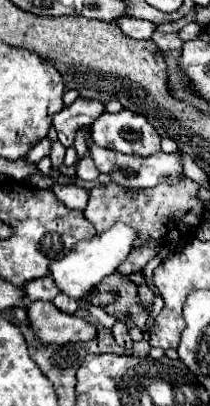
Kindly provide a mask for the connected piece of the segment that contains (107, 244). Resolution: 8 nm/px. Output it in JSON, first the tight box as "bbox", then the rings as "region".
{"bbox":[48,223,136,299],"region":[[[116,223],[110,231],[96,235],[90,241],[80,241],[76,243],[76,247],[72,247],[72,251],[64,257],[58,259],[56,263],[52,263],[52,267],[48,267],[50,277],[54,279],[56,287],[72,297],[72,299],[82,299],[84,295],[88,295],[106,275],[114,273],[116,267],[128,257],[130,249],[132,249],[132,241],[136,239],[136,231],[124,223]]]}

